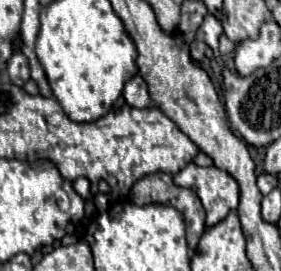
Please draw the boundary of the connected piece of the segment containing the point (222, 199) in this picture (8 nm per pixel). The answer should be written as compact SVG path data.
M188 163L180 173L173 176L173 180L180 187L196 191L206 209L208 227L220 223L230 211L238 207L238 185L226 171Z

